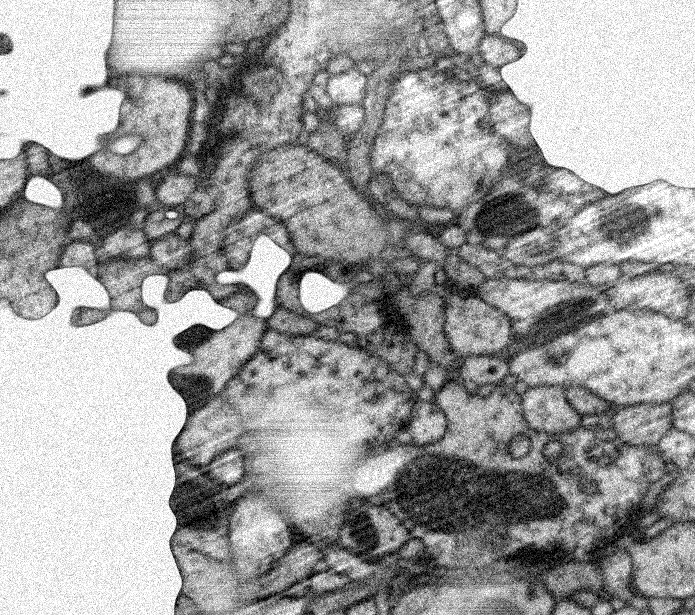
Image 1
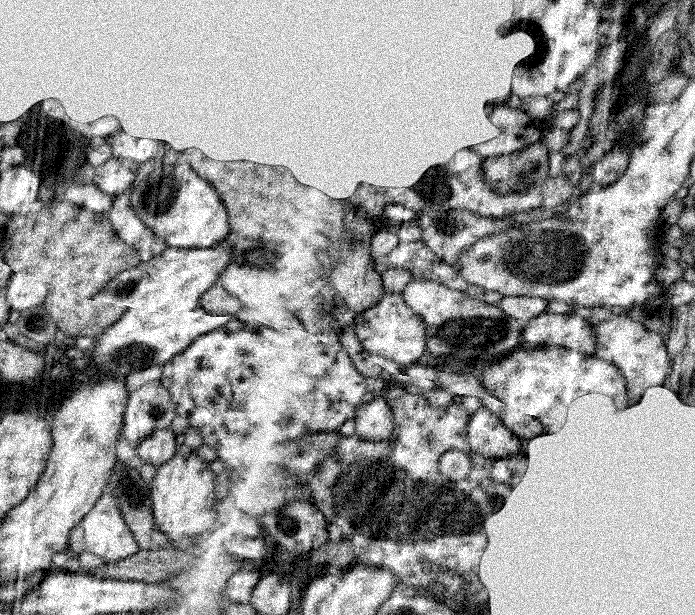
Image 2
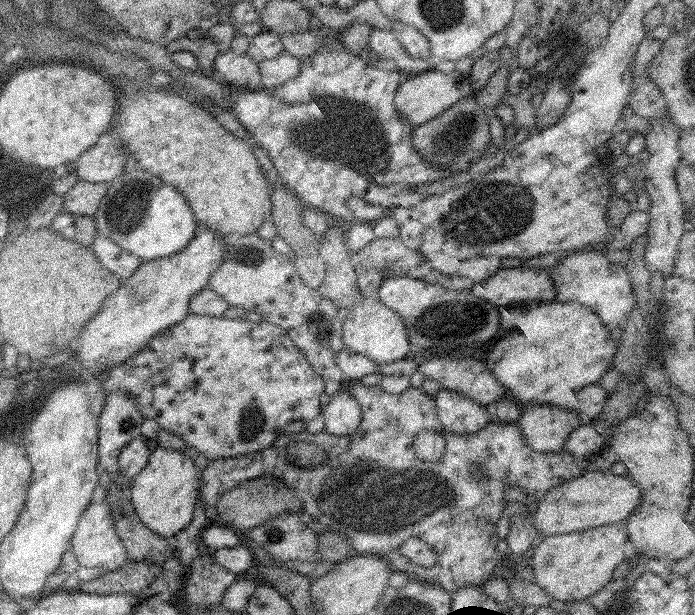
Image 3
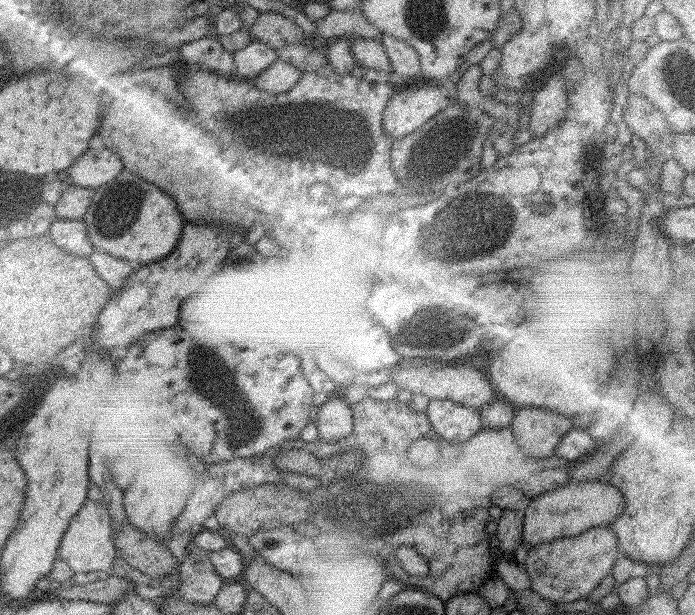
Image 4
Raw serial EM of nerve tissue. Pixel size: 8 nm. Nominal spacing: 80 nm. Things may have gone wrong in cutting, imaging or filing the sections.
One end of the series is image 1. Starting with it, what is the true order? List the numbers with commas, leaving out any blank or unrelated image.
1, 2, 3, 4

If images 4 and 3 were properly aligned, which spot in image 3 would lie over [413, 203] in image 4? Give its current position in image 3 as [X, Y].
[423, 192]

